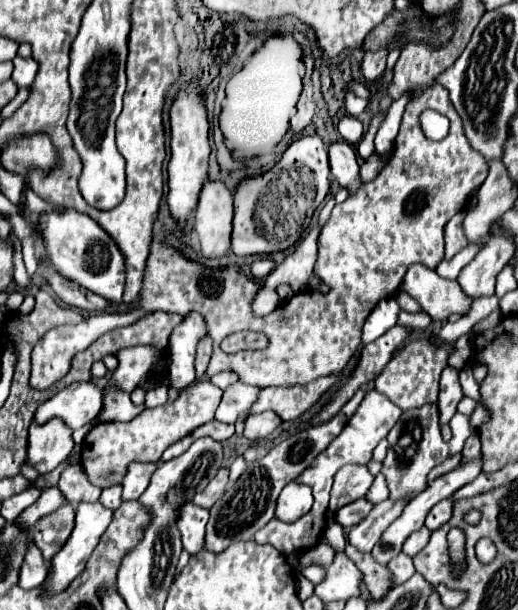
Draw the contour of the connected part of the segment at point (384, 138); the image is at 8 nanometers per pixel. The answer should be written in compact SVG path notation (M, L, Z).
M405 92L401 94L391 106L389 106L389 112L387 112L387 118L385 122L381 124L379 132L377 132L377 138L375 138L375 152L379 154L387 154L393 146L393 140L397 136L397 130L399 130L399 122L401 122L401 116L403 116L403 110L405 106L409 104L409 100L413 100L415 92Z

